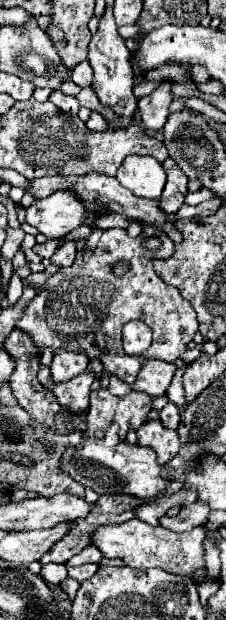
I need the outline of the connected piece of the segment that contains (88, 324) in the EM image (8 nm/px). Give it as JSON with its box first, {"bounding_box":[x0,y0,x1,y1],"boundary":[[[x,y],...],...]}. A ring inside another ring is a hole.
{"bounding_box":[17,226,199,384],"boundary":[[[147,226],[143,236],[159,236],[163,246],[157,252],[151,252],[141,248],[141,236],[131,238],[125,228],[105,230],[95,252],[77,252],[73,266],[59,268],[45,282],[45,286],[41,286],[17,326],[31,332],[39,348],[51,346],[53,350],[67,348],[87,352],[91,360],[99,358],[111,374],[129,384],[135,382],[141,368],[141,360],[127,356],[123,349],[121,332],[123,324],[129,320],[143,320],[153,330],[153,344],[147,348],[147,356],[151,354],[153,358],[165,362],[183,358],[183,354],[189,350],[187,344],[193,340],[199,326],[195,310],[175,286],[165,284],[153,270],[153,260],[167,260],[175,246],[163,230],[153,226]],[[123,258],[131,264],[131,270],[125,278],[115,278],[111,272],[113,262]]]}

